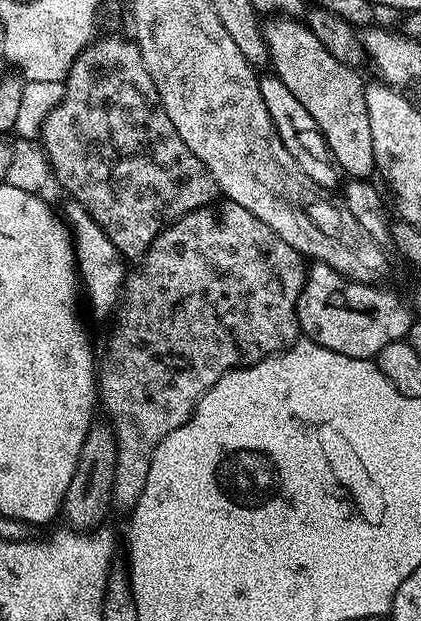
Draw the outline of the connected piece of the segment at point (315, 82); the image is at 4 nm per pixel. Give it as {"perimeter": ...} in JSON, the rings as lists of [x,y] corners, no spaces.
{"perimeter":[[[275,16],[262,25],[267,43],[269,64],[274,75],[289,86],[289,91],[309,114],[321,130],[333,158],[337,158],[340,173],[351,178],[367,178],[376,171],[373,154],[373,134],[369,130],[369,110],[365,106],[365,80],[358,76],[350,64],[343,64],[325,46],[321,46],[321,35],[306,28],[299,18]]]}

